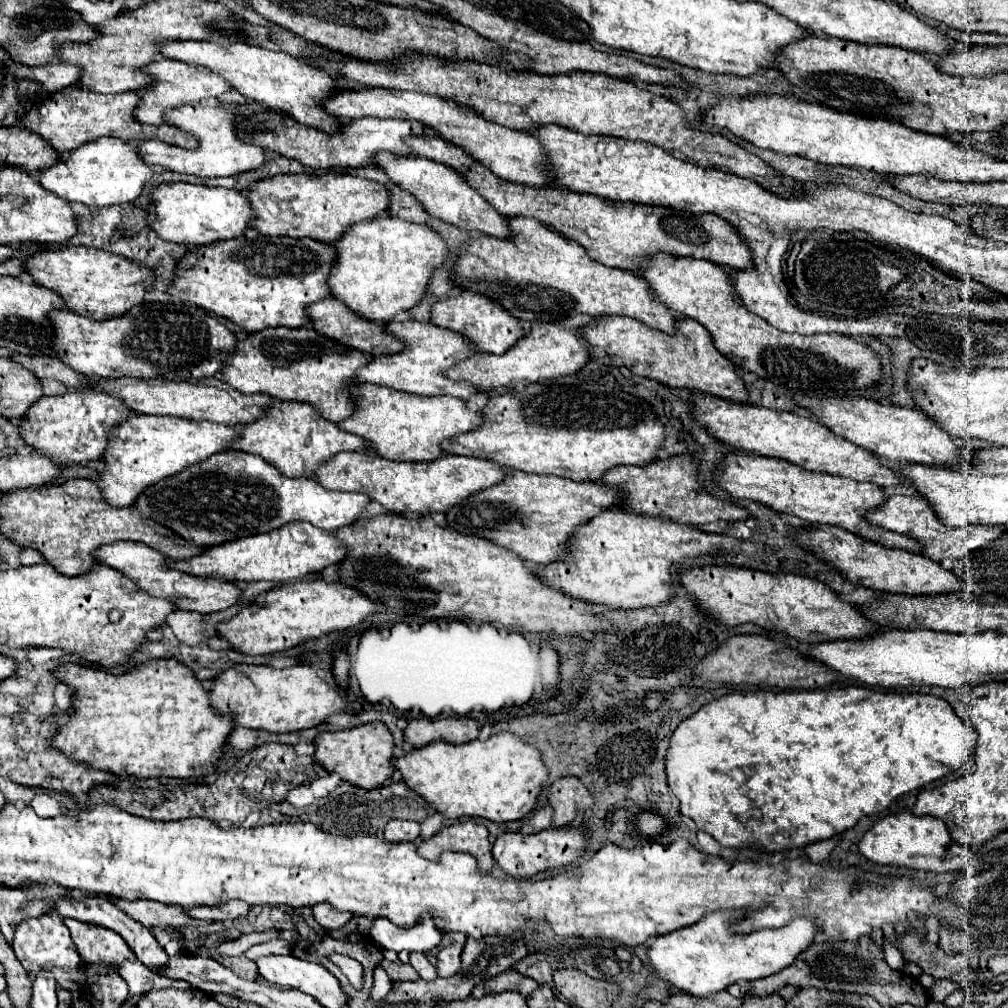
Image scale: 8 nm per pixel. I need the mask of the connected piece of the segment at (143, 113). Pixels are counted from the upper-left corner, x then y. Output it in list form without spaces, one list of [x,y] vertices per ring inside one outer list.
[[[156,58],[152,64],[148,64],[148,74],[152,74],[158,82],[144,90],[140,108],[136,108],[136,118],[140,118],[144,124],[164,124],[164,112],[170,108],[178,108],[190,102],[202,102],[208,98],[220,98],[224,92],[232,90],[232,86],[216,72],[204,66],[190,66],[182,64],[178,60],[170,58]]]

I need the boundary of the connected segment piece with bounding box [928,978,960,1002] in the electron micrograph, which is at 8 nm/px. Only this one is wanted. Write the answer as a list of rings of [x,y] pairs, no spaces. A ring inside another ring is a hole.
[[[944,978],[944,980],[938,980],[936,982],[936,986],[928,992],[930,994],[930,998],[932,1000],[944,1000],[948,994],[952,994],[954,990],[960,990],[960,984],[956,984],[954,980],[948,980],[948,978]]]

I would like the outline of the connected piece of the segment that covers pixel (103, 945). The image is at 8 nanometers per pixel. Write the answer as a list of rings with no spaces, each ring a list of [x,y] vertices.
[[[64,918],[64,924],[72,934],[78,954],[88,964],[94,962],[114,964],[114,962],[136,958],[134,952],[124,942],[124,938],[114,930],[106,930],[102,926],[90,926],[84,922],[76,922],[72,918]]]

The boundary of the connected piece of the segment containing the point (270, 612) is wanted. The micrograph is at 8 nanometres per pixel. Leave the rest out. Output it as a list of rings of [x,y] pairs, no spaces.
[[[310,580],[310,582],[294,582],[272,588],[262,594],[256,604],[238,612],[230,622],[218,624],[220,636],[230,640],[232,648],[244,654],[276,654],[282,650],[290,650],[302,642],[312,638],[320,638],[334,630],[344,632],[362,624],[368,616],[382,610],[384,604],[364,596],[360,590],[334,580]]]

